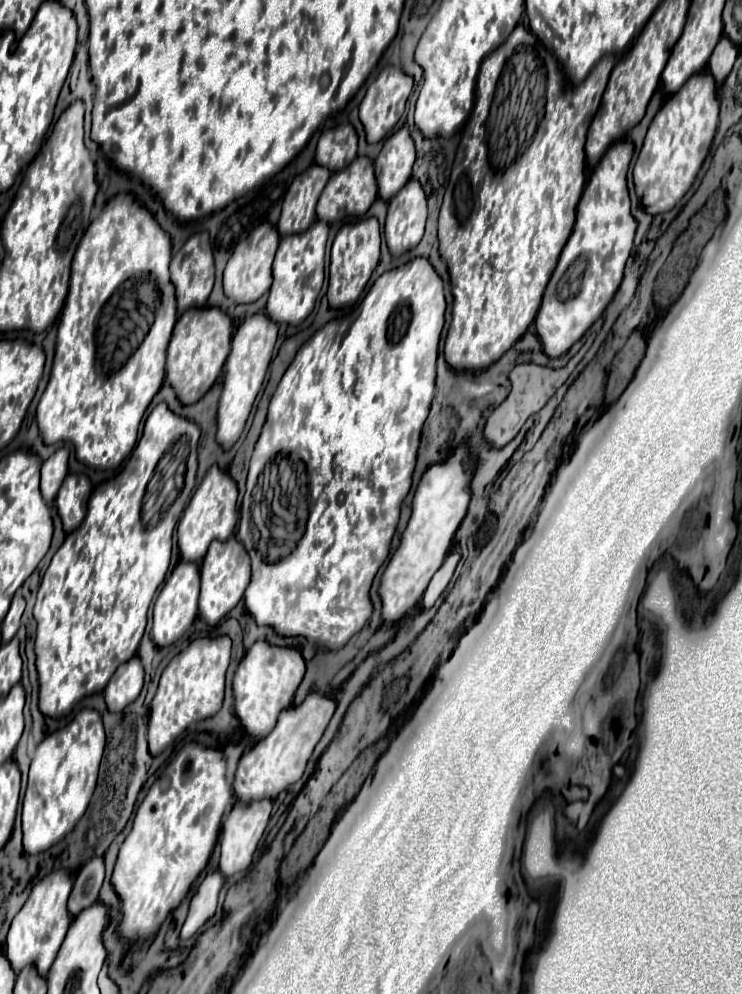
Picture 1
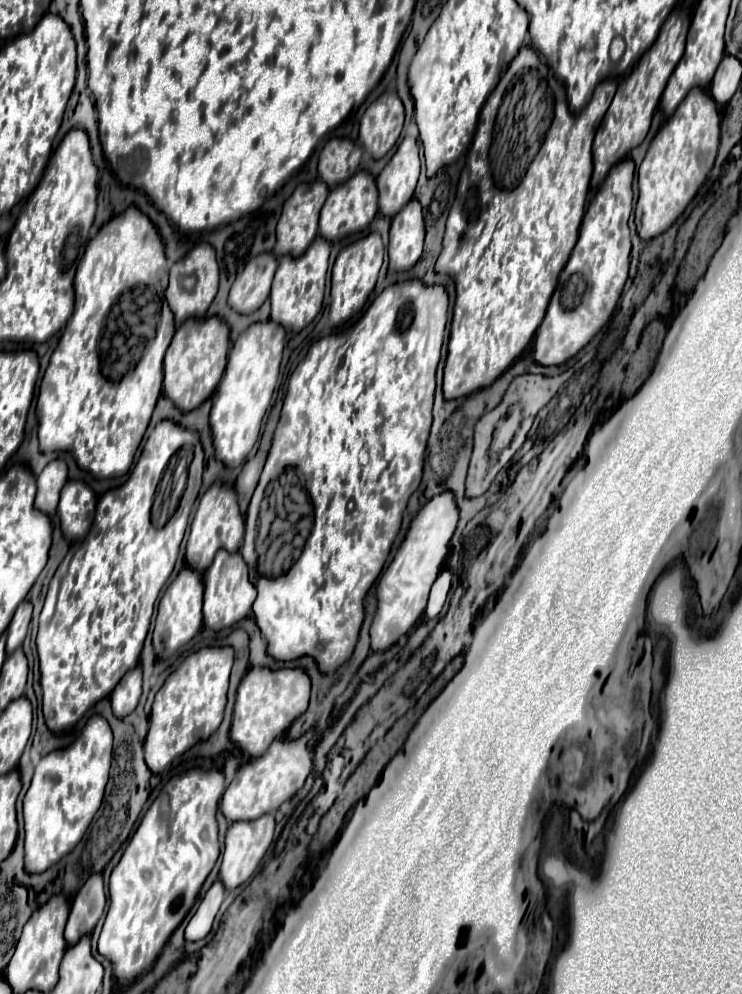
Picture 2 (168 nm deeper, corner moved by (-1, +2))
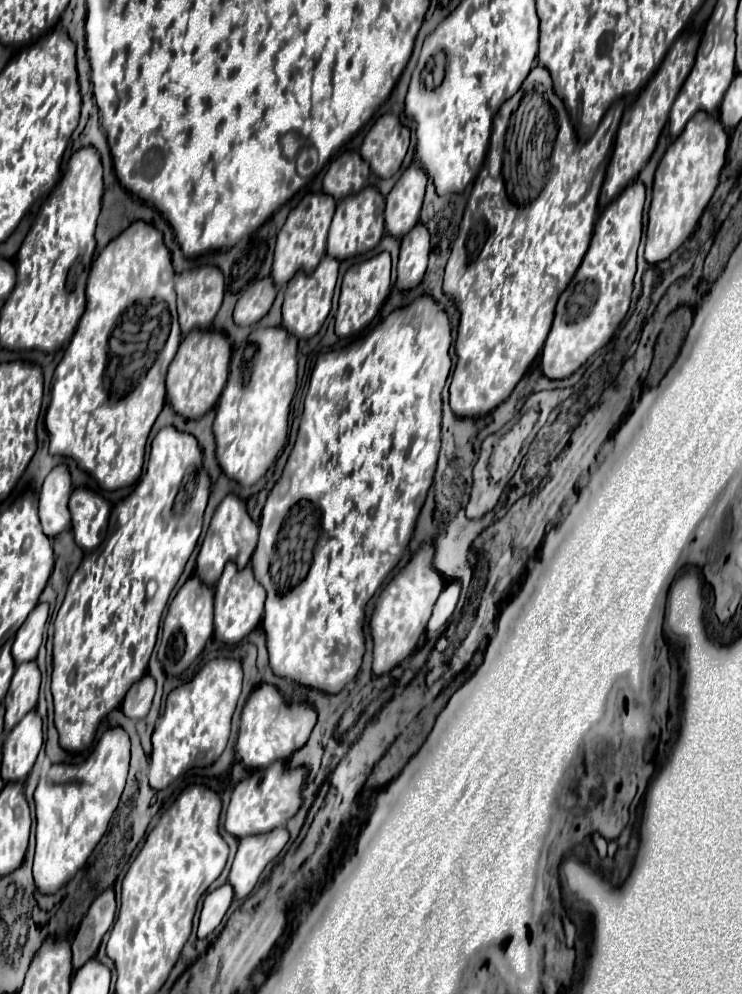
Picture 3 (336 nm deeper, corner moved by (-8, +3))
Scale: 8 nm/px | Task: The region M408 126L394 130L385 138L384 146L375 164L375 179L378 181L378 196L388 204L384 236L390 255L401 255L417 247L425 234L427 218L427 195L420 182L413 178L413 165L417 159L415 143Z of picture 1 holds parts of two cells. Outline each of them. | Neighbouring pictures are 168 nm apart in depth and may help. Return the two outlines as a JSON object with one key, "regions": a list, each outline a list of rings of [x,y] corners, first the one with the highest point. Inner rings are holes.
{"regions":[[[[408,126],[394,130],[385,138],[384,146],[375,164],[375,179],[378,181],[378,196],[389,204],[390,198],[403,189],[413,178],[413,165],[417,159],[415,143]]],[[[415,178],[406,182],[387,206],[384,236],[390,255],[401,255],[417,247],[425,234],[427,195]]]]}

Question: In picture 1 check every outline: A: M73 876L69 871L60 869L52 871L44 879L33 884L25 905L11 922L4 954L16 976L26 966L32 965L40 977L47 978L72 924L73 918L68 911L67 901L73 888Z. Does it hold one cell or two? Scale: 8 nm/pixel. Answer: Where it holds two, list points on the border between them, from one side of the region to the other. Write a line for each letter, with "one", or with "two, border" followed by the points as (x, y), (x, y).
A: one

